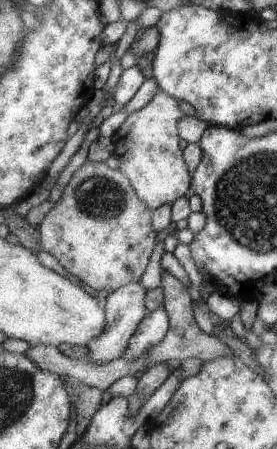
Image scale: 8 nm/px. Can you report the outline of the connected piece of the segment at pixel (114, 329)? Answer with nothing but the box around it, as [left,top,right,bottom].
[87,282,147,363]

